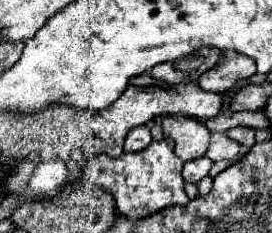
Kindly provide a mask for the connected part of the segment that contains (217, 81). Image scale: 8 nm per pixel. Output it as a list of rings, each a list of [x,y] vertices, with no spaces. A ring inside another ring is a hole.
[[[225,51],[219,65],[199,77],[199,87],[213,93],[229,91],[239,79],[249,79],[255,75],[255,61],[243,53]]]

